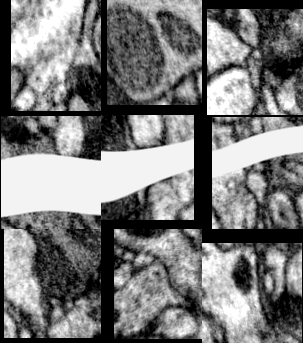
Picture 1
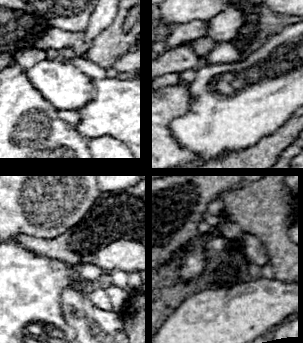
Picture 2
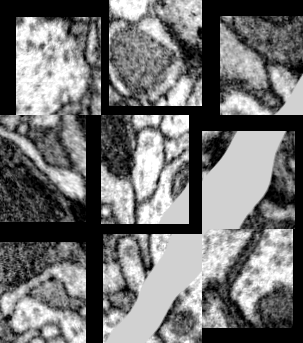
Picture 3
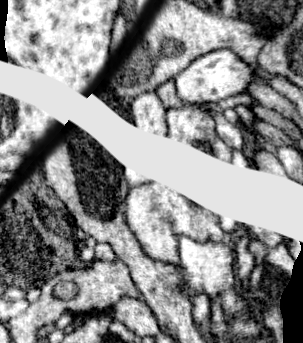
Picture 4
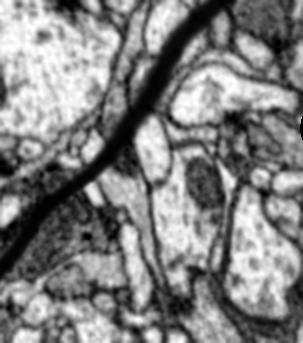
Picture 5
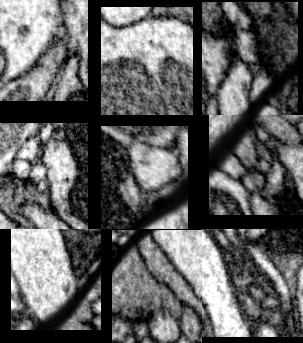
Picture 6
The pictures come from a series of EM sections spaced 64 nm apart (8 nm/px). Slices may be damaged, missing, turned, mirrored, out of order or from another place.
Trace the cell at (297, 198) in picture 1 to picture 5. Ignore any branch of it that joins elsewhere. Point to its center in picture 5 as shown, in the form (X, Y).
(288, 180)

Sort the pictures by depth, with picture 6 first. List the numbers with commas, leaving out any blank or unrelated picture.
6, 2, 1, 4, 5, 3

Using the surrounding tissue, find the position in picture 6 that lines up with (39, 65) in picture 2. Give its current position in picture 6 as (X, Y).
(250, 82)

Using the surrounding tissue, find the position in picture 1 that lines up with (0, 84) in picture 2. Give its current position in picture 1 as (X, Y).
(219, 28)

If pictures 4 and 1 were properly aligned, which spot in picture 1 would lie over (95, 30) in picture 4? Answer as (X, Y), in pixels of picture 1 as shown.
(73, 1)

